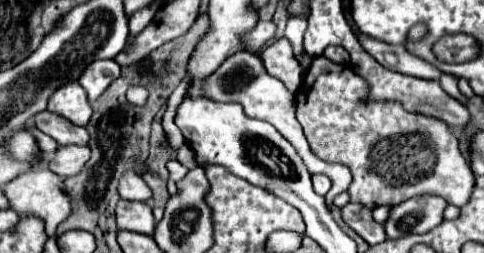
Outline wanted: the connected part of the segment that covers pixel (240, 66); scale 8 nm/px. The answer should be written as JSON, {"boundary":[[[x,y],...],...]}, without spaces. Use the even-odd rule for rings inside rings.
{"boundary":[[[236,52],[234,56],[226,58],[220,68],[216,72],[212,72],[210,76],[206,76],[206,80],[202,82],[202,96],[204,98],[210,98],[210,100],[216,100],[216,102],[238,102],[244,106],[244,112],[250,116],[250,118],[262,118],[266,122],[270,122],[282,136],[286,136],[286,140],[296,148],[296,152],[300,154],[300,158],[304,160],[304,164],[308,166],[310,172],[322,172],[326,174],[330,180],[332,180],[332,187],[329,192],[324,196],[326,205],[331,209],[333,199],[338,194],[346,191],[350,185],[350,170],[342,164],[326,164],[324,160],[318,160],[316,156],[312,156],[310,148],[308,148],[308,142],[302,134],[302,128],[294,116],[294,94],[290,94],[284,84],[268,74],[268,70],[264,68],[264,62],[260,60],[258,54],[250,54],[250,52]]]}

